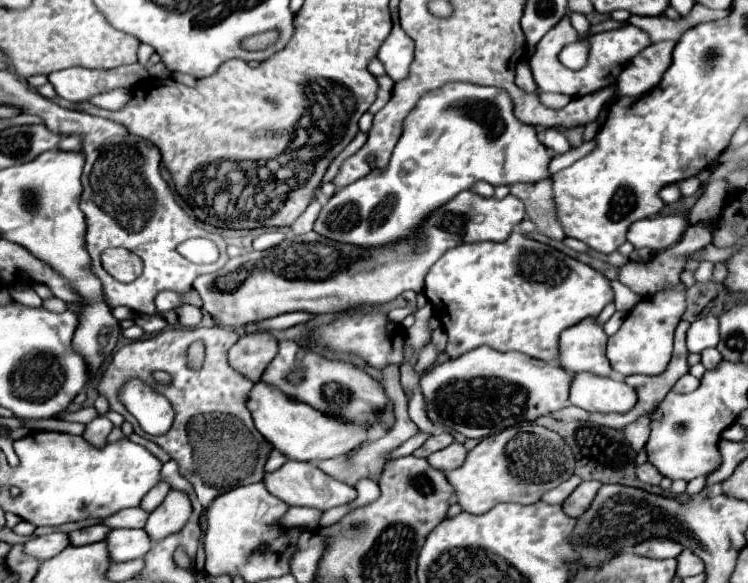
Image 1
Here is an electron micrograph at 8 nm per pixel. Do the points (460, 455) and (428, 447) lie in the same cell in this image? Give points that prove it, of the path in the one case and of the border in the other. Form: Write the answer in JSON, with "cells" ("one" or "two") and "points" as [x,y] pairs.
{"cells":"two","points":[[428,459],[430,454],[447,448],[456,440]]}

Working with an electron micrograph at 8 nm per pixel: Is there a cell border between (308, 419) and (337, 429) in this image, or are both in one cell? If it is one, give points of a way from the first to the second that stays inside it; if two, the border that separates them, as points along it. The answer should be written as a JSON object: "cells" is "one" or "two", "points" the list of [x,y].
{"cells":"one","points":[[323,428]]}

